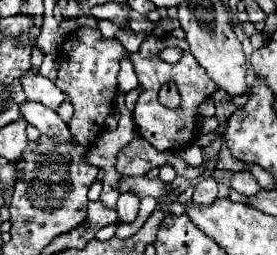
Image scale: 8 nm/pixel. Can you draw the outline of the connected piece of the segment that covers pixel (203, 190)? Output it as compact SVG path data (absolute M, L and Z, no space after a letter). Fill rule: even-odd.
M205 178L195 186L195 194L193 194L193 202L197 202L199 206L205 204L213 204L213 200L217 198L217 182L215 178Z

